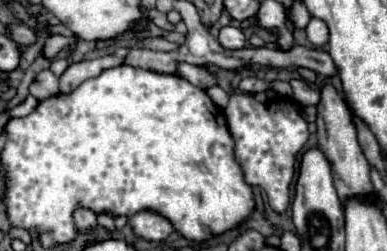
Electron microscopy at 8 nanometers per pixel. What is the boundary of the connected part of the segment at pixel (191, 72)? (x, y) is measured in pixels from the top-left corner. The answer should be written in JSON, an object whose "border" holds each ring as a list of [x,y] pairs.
{"border":[[[180,62],[176,74],[186,78],[188,82],[192,82],[194,86],[198,86],[202,90],[208,90],[208,88],[212,88],[216,84],[216,76],[206,66],[196,66],[196,64]]]}

